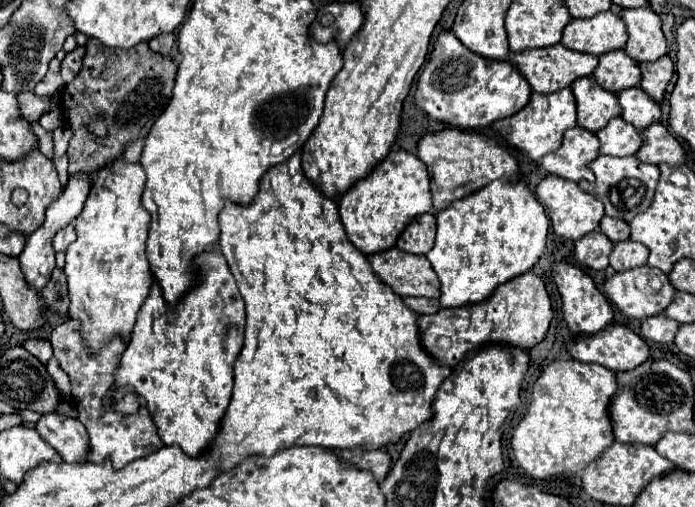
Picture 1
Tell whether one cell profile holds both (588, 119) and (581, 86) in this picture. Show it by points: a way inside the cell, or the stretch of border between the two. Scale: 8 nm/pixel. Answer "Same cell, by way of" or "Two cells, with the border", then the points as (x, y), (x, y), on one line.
Same cell, by way of (596, 113)

